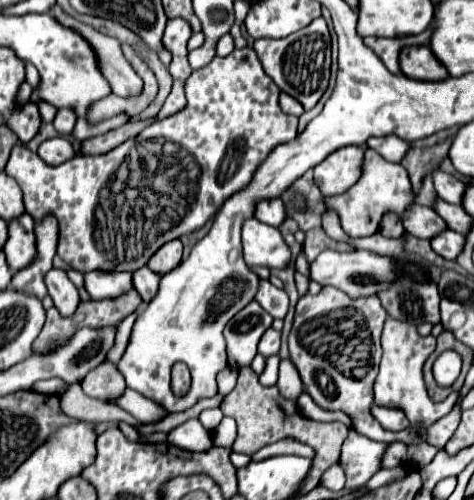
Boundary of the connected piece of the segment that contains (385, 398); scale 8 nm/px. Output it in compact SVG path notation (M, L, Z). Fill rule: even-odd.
M387 318L381 334L381 346L383 346L383 358L379 376L375 380L375 404L385 408L401 408L409 422L413 422L413 428L427 428L445 414L451 412L457 392L449 394L443 402L433 402L427 396L427 388L423 384L423 362L427 356L435 350L435 338L433 336L419 336L417 328L413 324L405 324L395 318Z

